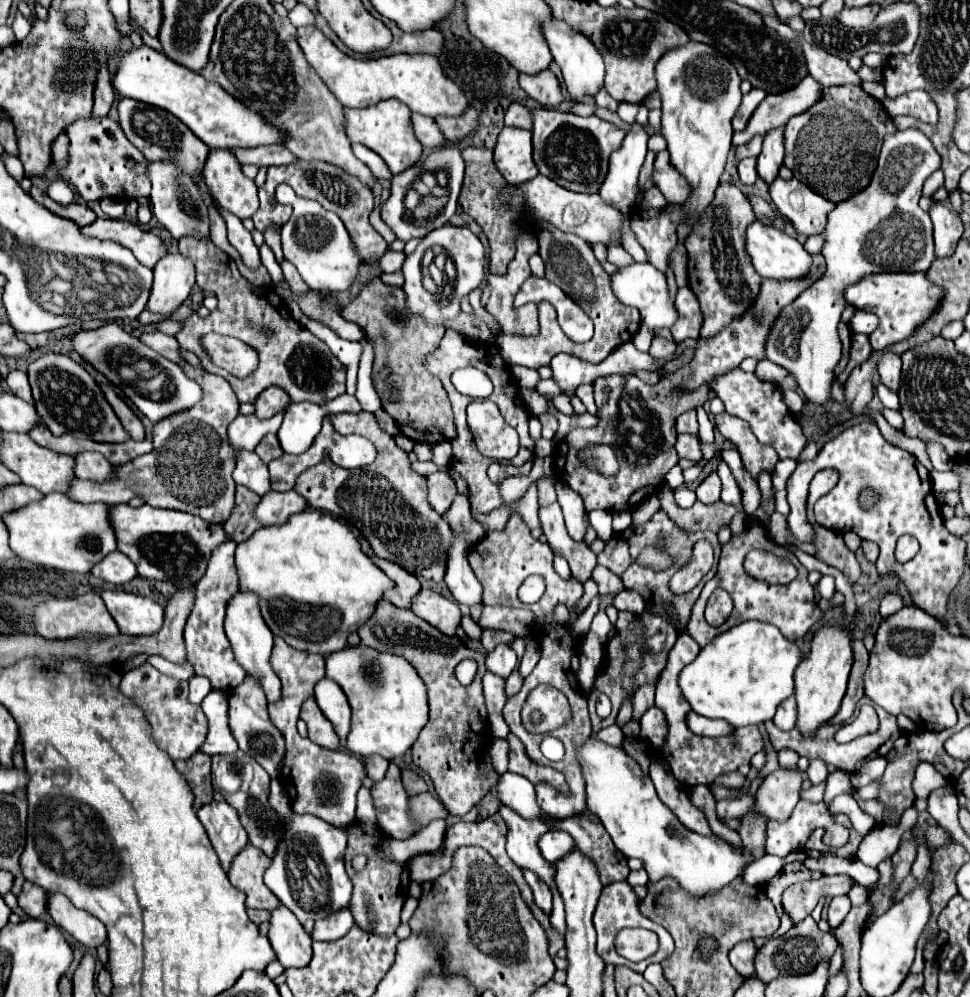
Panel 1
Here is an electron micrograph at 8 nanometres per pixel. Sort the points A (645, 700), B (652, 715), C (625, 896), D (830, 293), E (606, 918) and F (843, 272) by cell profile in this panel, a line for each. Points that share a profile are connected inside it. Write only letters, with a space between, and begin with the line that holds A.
A
B
C E
D F

